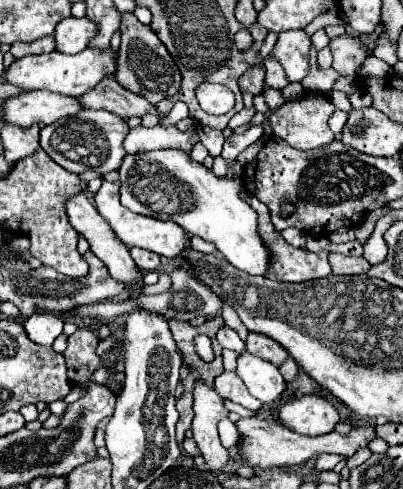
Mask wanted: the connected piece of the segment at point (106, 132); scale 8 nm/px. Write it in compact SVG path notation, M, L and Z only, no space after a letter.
M85 110L73 118L69 116L65 120L57 120L41 128L39 146L49 154L51 160L55 160L69 172L81 174L85 170L95 170L97 174L103 176L107 172L119 170L121 160L125 158L125 150L121 150L121 144L127 132L129 126L121 116L105 110Z

